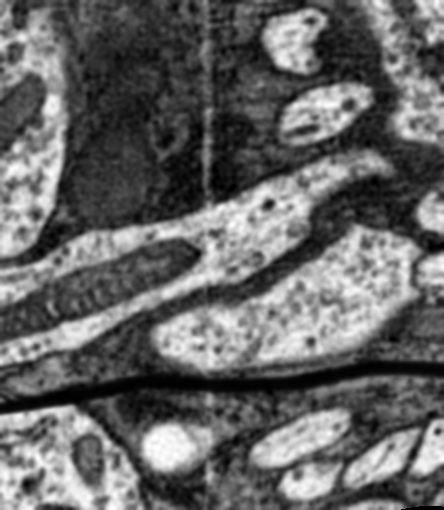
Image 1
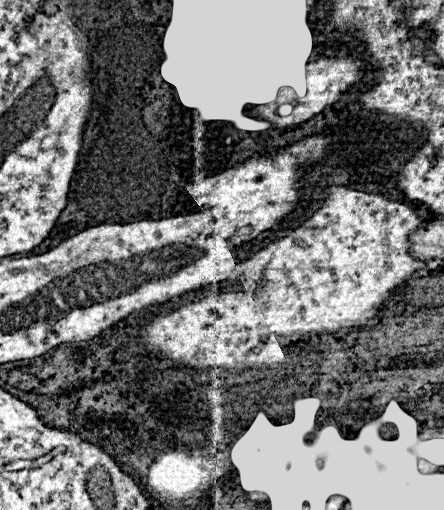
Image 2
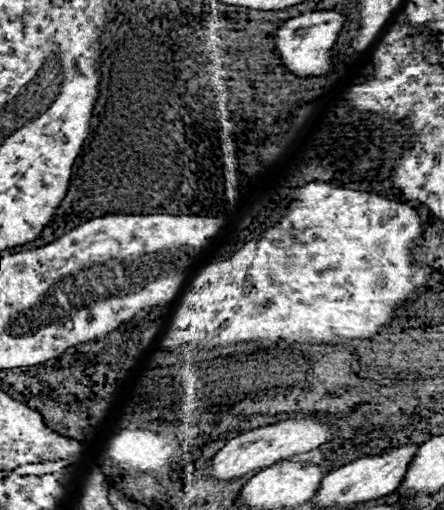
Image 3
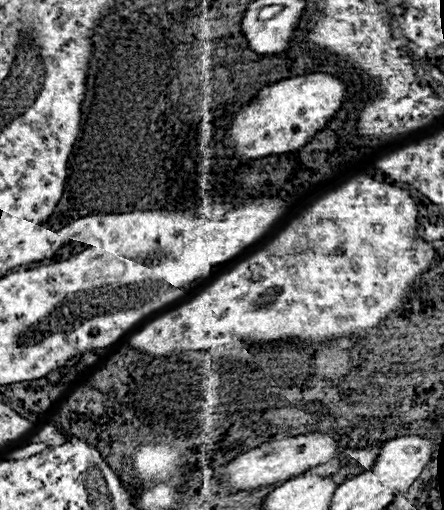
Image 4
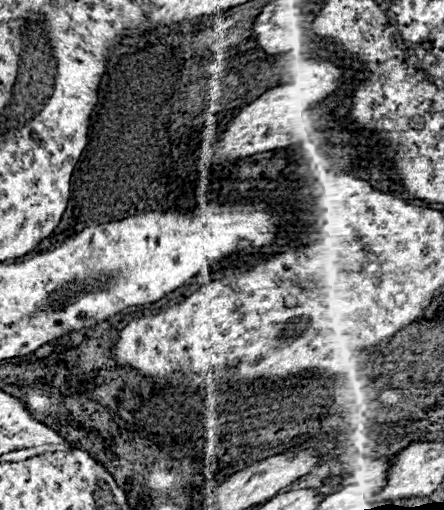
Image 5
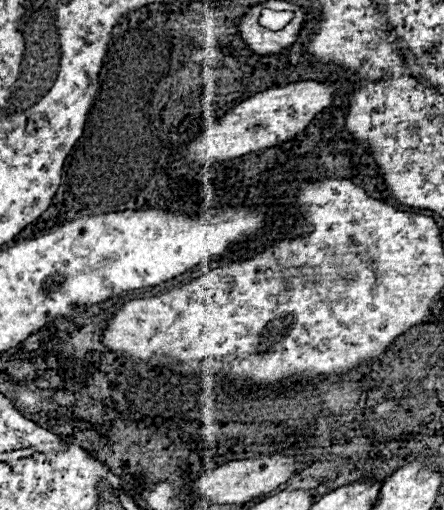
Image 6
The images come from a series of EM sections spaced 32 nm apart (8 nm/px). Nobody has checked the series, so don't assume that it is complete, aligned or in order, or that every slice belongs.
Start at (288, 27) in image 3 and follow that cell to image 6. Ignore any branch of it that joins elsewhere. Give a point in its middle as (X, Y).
(264, 42)

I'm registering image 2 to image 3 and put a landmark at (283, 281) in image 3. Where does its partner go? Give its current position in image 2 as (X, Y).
(299, 281)

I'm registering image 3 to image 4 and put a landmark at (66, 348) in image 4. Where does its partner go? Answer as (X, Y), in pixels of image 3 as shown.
(62, 337)

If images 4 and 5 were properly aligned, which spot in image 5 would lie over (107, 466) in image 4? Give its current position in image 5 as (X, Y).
(114, 479)

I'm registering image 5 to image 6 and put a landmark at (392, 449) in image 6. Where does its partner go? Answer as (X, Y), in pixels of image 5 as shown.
(396, 434)

